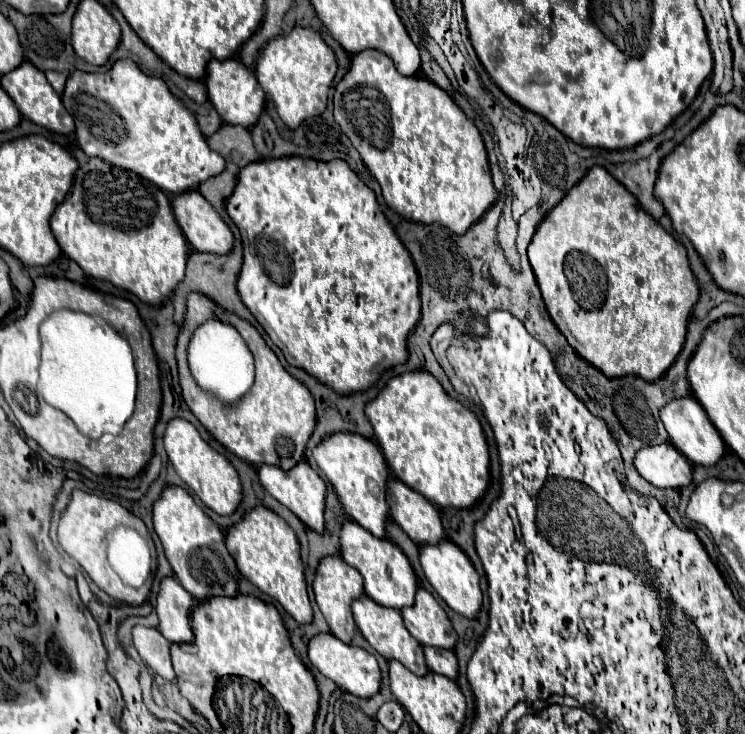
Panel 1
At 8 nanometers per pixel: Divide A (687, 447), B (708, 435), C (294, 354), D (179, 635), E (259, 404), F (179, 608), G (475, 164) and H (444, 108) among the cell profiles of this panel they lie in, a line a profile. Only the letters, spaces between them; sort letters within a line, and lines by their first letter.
A B
C
D F
E
G H

